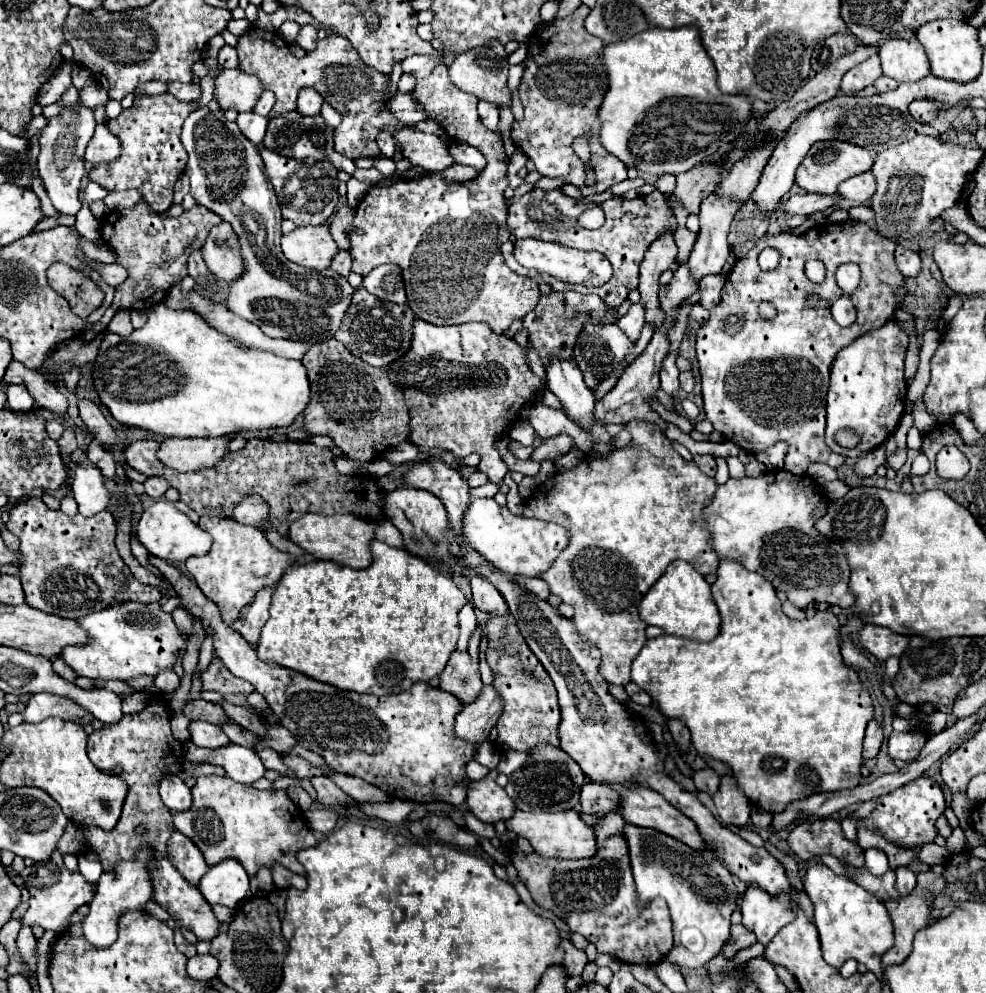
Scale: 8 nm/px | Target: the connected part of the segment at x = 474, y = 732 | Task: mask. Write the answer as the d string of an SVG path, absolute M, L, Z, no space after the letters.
M484 686L480 696L456 716L456 736L468 742L484 742L502 714L502 698L494 686Z

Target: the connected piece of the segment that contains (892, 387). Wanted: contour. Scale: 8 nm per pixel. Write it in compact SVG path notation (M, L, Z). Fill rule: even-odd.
M890 320L882 328L872 330L856 338L852 344L842 348L830 370L830 390L826 404L826 444L832 452L838 452L846 458L858 458L880 444L884 444L904 414L906 406L906 378L904 378L904 356L908 348L906 328ZM840 428L852 428L862 436L862 442L848 450L836 444L834 434Z

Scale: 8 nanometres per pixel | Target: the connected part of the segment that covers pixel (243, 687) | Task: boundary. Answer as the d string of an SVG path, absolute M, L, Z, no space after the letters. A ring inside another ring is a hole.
M218 656L212 658L210 666L200 674L202 688L214 690L220 694L250 694L254 692L254 686L250 682L244 682L242 678L236 678L232 672L228 672Z

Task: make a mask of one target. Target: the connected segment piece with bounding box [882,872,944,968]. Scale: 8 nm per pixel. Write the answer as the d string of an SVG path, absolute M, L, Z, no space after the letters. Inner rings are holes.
M920 872L920 874L918 874L916 890L912 890L912 894L902 896L902 898L892 900L892 902L886 902L886 908L888 908L888 912L890 912L890 916L892 916L892 922L894 922L894 936L896 936L896 942L894 942L894 946L882 956L882 968L894 966L894 964L902 964L902 962L910 956L914 934L916 934L918 930L922 930L922 928L928 924L928 914L930 914L932 898L934 898L942 888L944 888L944 878L942 878L942 874Z

